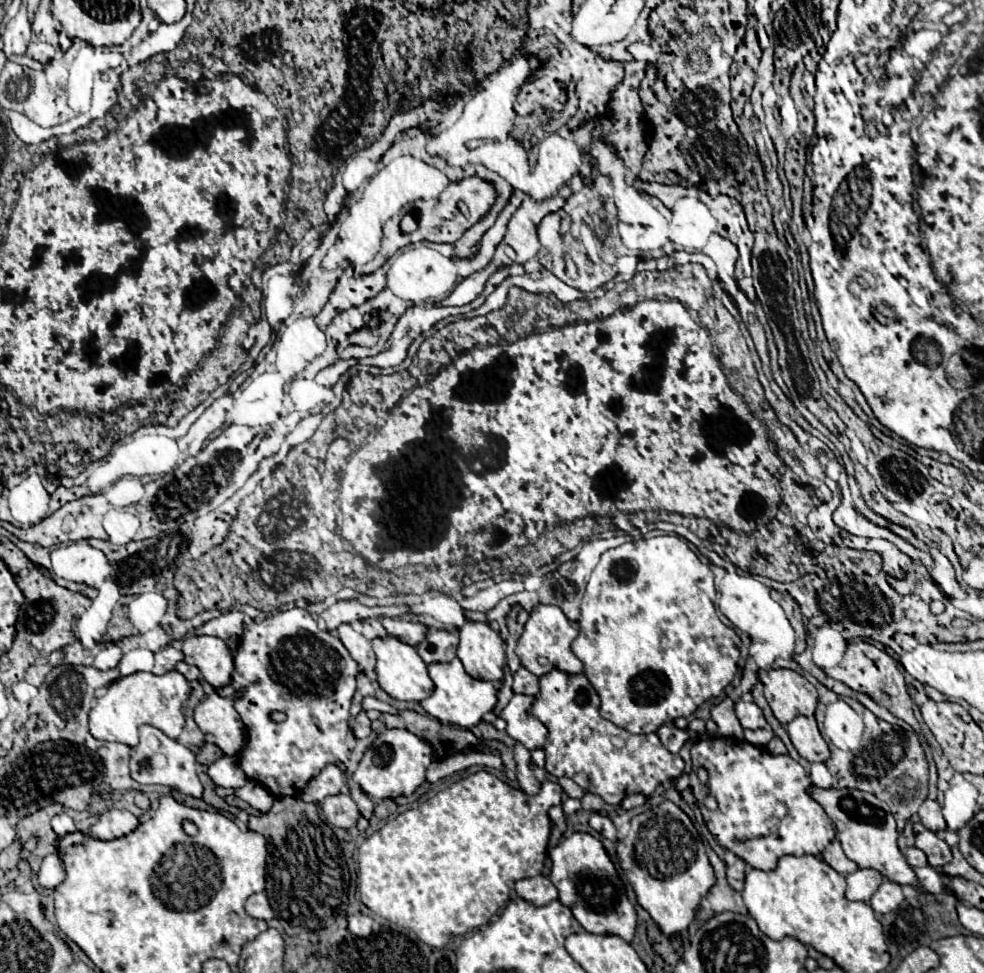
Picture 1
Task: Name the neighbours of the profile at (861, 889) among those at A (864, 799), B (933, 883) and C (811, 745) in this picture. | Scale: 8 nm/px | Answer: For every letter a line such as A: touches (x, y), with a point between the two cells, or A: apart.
A: touches (874, 870)
B: apart
C: apart

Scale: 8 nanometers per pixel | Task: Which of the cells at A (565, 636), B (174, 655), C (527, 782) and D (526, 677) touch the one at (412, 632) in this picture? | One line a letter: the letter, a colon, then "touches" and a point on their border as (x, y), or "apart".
A: apart
B: apart
C: apart
D: apart

